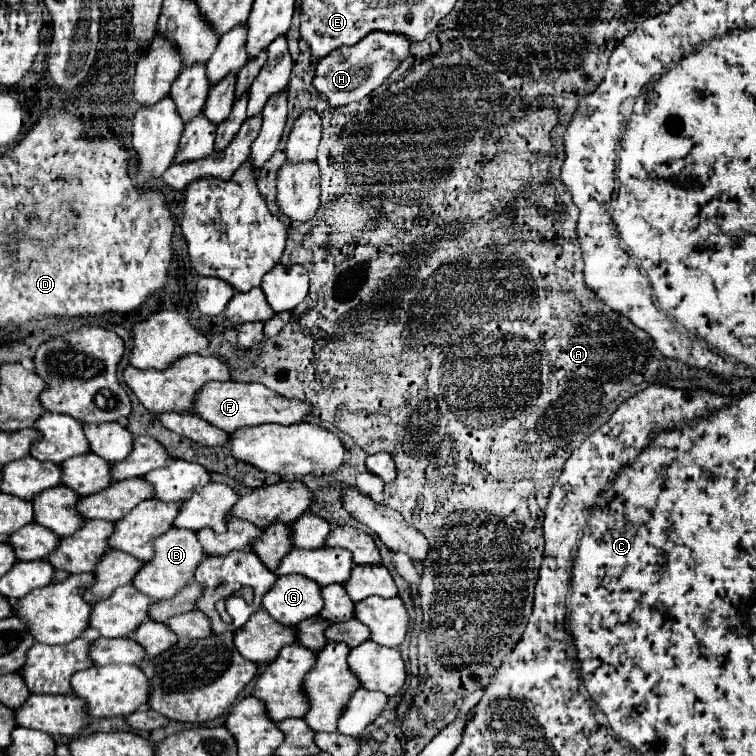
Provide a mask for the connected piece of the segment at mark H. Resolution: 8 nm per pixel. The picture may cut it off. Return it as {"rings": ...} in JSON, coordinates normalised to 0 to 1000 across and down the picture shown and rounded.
{"rings":[[[489,42],[468,61],[452,61],[437,69],[431,79],[421,82],[415,114],[423,124],[429,124],[437,140],[455,140],[471,132],[479,132],[500,114],[511,108],[511,103],[526,90],[532,79],[542,71],[542,50],[521,42]]]}

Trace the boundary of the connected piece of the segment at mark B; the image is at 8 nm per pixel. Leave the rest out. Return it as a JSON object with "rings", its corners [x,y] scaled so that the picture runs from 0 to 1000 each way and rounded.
{"rings":[[[225,698],[220,706],[214,706],[206,714],[206,735],[198,743],[193,743],[193,749],[188,749],[188,754],[180,759],[175,772],[180,775],[180,780],[185,780],[188,786],[196,786],[206,794],[233,788],[246,772],[257,770],[257,751],[262,751],[262,746],[272,735],[275,733],[270,730],[267,720],[262,720],[259,704],[241,701],[241,698]]]}

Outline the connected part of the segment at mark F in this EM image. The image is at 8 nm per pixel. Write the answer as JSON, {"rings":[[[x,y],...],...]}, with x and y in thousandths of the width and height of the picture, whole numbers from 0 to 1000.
{"rings":[[[278,505],[267,513],[267,519],[259,524],[259,548],[275,556],[278,561],[299,569],[302,574],[312,571],[315,566],[331,566],[344,561],[394,561],[402,558],[405,550],[413,548],[413,537],[399,529],[381,529],[362,516],[357,516],[349,508],[339,505]]]}

